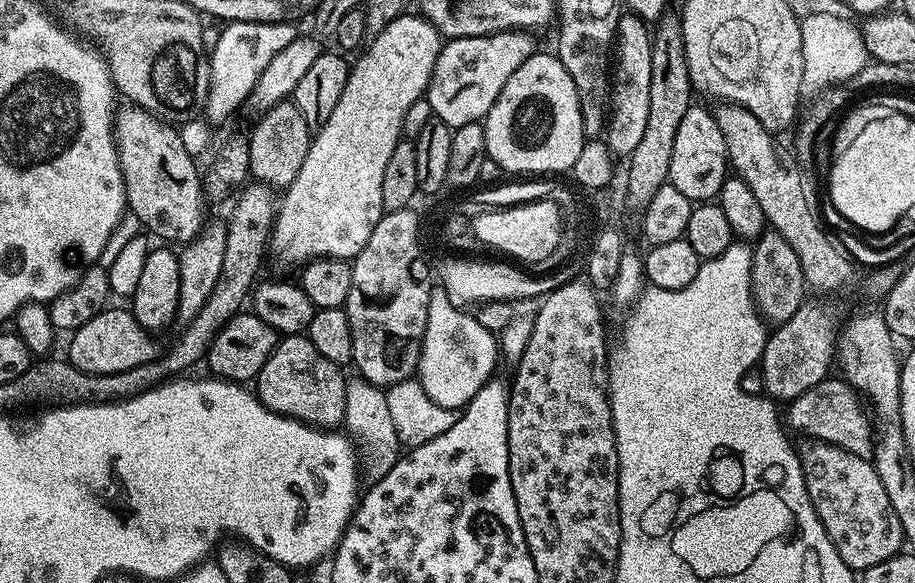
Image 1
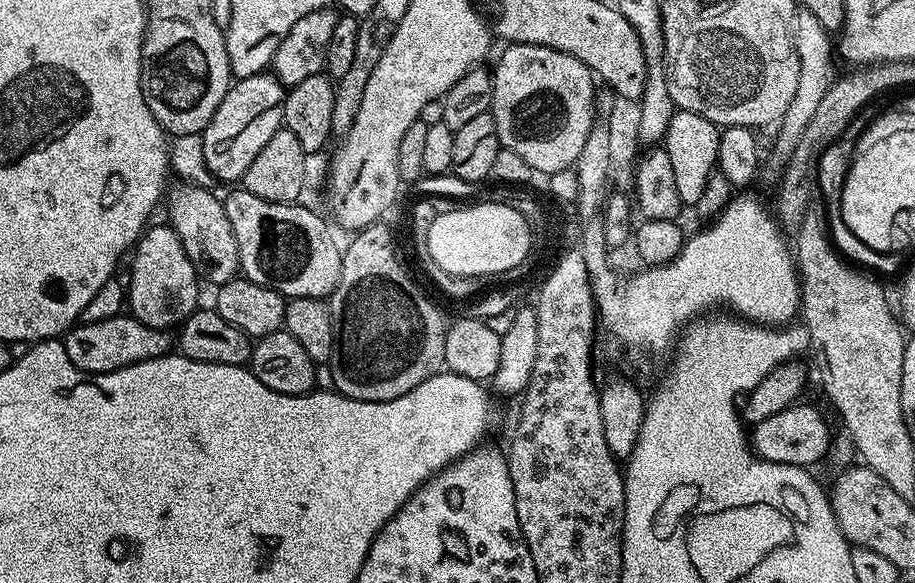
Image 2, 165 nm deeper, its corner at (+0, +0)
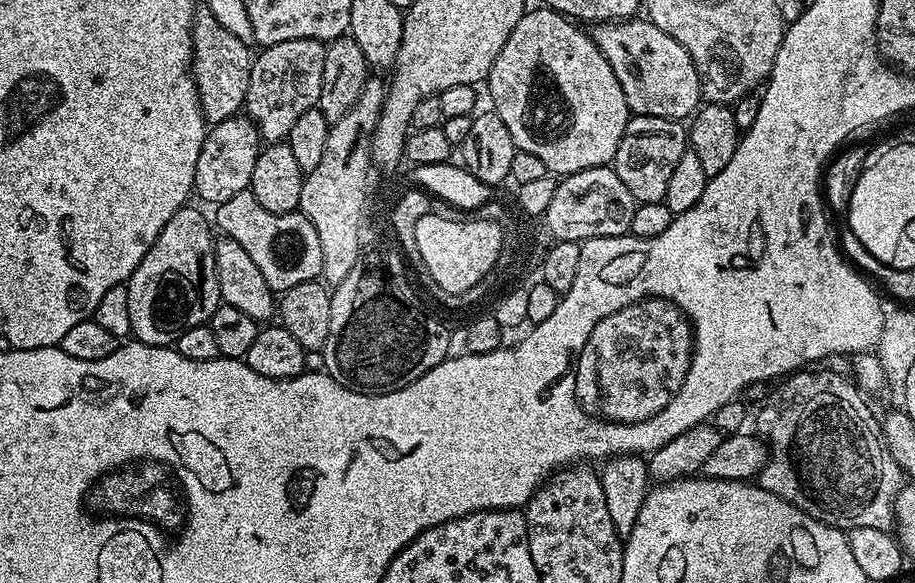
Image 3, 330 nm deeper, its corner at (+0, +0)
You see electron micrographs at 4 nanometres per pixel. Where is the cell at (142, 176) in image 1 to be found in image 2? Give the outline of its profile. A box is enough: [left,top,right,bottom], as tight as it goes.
[166,182,240,286]

